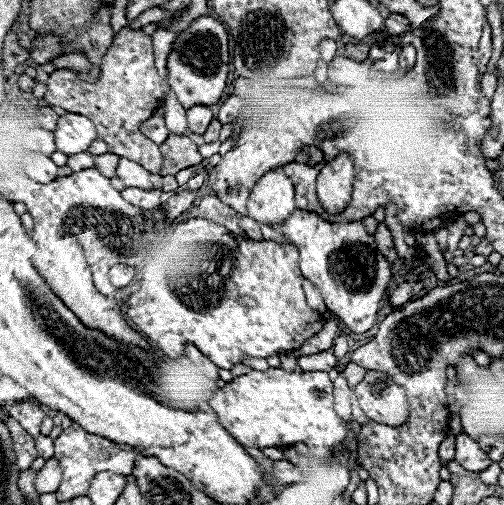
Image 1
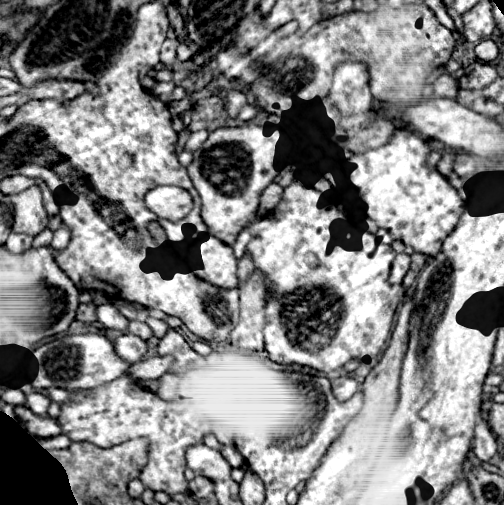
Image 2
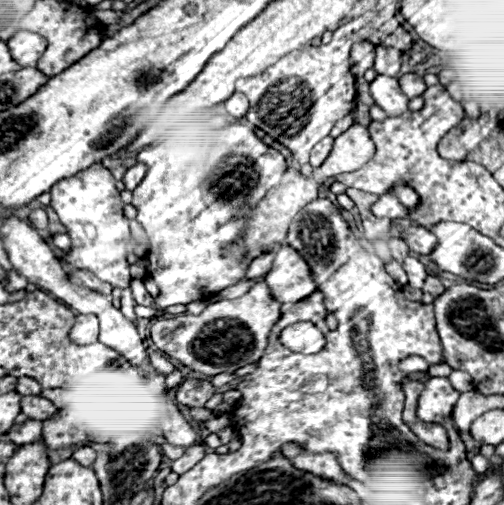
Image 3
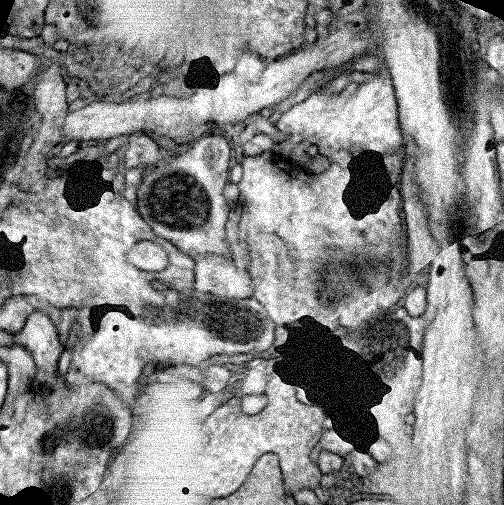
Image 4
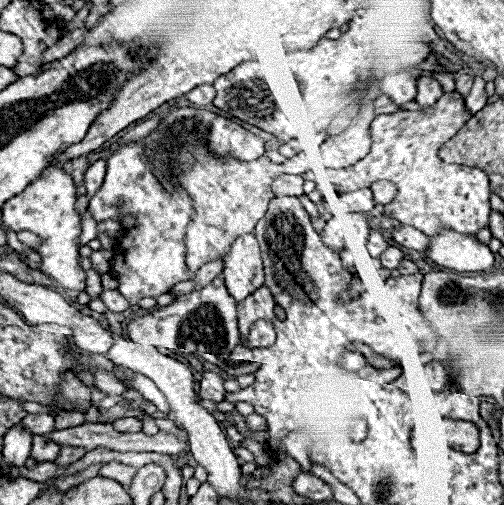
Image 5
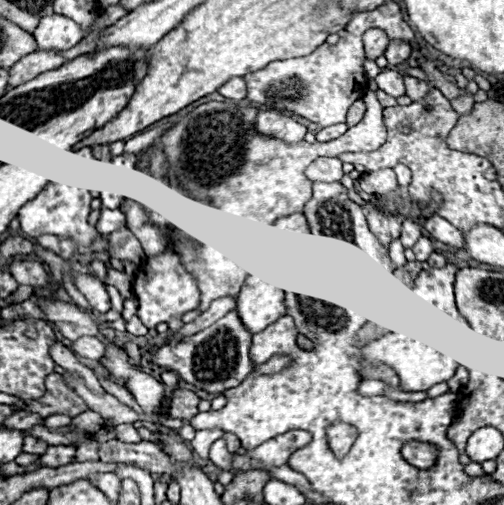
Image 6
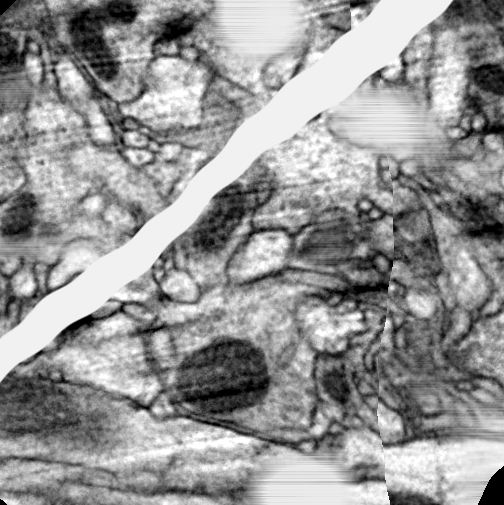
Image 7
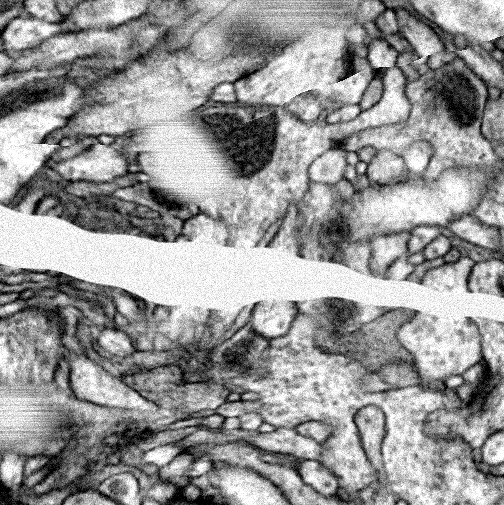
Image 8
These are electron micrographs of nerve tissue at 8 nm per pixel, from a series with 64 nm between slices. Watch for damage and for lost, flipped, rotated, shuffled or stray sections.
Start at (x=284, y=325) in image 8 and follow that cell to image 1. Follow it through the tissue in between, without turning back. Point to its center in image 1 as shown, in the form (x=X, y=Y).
(x=274, y=196)

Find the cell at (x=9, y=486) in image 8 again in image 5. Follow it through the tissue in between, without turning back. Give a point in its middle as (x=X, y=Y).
(x=18, y=443)

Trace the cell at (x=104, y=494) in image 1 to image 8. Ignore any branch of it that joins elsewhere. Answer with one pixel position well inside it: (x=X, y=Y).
(x=20, y=34)

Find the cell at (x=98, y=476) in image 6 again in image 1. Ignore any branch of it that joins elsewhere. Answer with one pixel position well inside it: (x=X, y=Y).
(x=500, y=370)

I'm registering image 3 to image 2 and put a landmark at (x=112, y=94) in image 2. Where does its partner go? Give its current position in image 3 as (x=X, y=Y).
(x=274, y=445)

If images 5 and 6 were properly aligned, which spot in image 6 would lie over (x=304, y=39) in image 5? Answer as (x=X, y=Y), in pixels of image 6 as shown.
(x=308, y=43)

